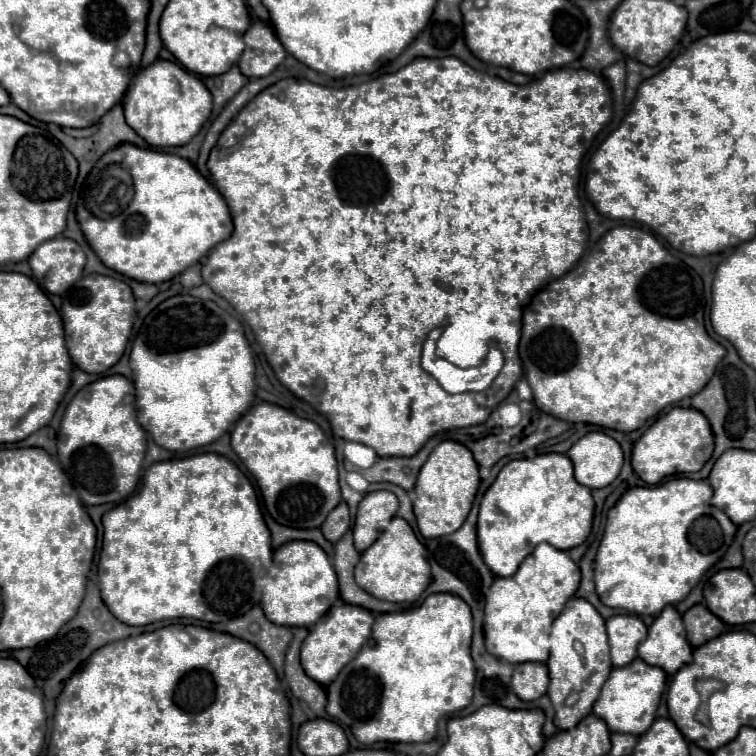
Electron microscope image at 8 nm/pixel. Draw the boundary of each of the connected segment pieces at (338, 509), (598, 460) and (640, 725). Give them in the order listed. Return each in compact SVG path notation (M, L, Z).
M340 501L340 503L330 511L328 519L324 521L324 525L322 525L320 529L322 529L322 533L324 533L324 537L326 537L328 541L336 543L336 541L344 535L344 531L348 531L348 527L350 527L348 505L346 505L346 501Z
M600 431L586 433L580 441L576 441L570 447L568 457L574 463L576 481L590 489L610 485L624 463L624 453L618 441Z
M636 657L626 667L612 669L608 681L602 687L600 697L596 699L592 707L592 713L604 719L610 731L642 735L656 719L656 709L658 709L664 687L666 687L666 673L660 667L652 667L644 663L640 657Z

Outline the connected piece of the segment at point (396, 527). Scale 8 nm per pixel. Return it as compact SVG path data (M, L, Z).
M394 515L386 529L380 531L378 539L360 553L360 561L356 565L356 583L370 595L392 603L416 601L430 581L431 567L426 547L418 541L408 521L397 515Z

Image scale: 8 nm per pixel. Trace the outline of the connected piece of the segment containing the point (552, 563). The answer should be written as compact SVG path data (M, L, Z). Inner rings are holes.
M540 543L532 555L528 555L518 571L512 577L496 577L490 591L484 597L483 631L485 646L488 653L492 653L498 659L504 659L508 663L526 663L526 661L538 661L544 663L548 659L548 637L550 637L550 625L564 609L564 603L574 597L580 583L580 569L570 559L566 551L560 551L552 547L550 543Z

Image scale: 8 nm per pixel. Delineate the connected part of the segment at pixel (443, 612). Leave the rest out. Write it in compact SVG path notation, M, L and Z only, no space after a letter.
M432 593L414 609L380 613L372 639L374 645L364 645L326 687L328 715L350 727L360 743L430 741L442 715L460 711L472 701L476 679L470 651L472 611L462 597Z

